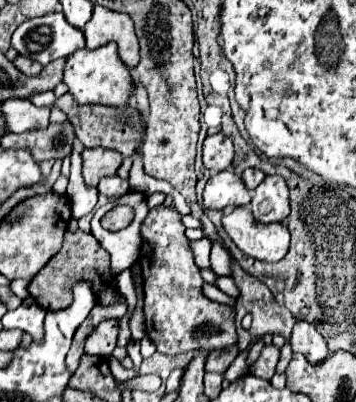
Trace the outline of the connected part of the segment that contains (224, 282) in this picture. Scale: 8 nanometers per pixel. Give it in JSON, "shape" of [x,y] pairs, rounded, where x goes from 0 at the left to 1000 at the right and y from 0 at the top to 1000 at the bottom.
{"shape":[[[610,684],[610,694],[604,694],[604,709],[610,714],[621,714],[621,724],[632,724],[643,739],[666,739],[666,714],[660,714],[660,704],[649,699],[649,689],[621,689],[621,684]]]}

